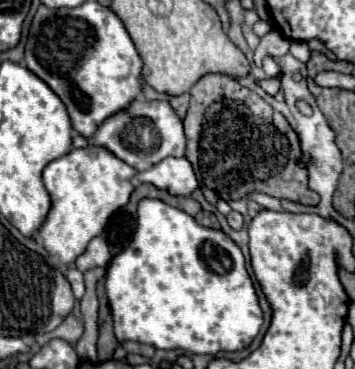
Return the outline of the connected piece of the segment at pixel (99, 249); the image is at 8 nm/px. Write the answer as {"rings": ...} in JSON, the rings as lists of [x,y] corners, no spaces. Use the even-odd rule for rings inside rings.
{"rings":[[[96,236],[96,238],[90,240],[86,252],[76,258],[76,268],[82,270],[82,272],[86,272],[86,270],[90,270],[94,266],[104,268],[104,266],[108,266],[110,258],[112,256],[110,256],[110,250],[108,250],[108,244],[106,244],[104,236]]]}

